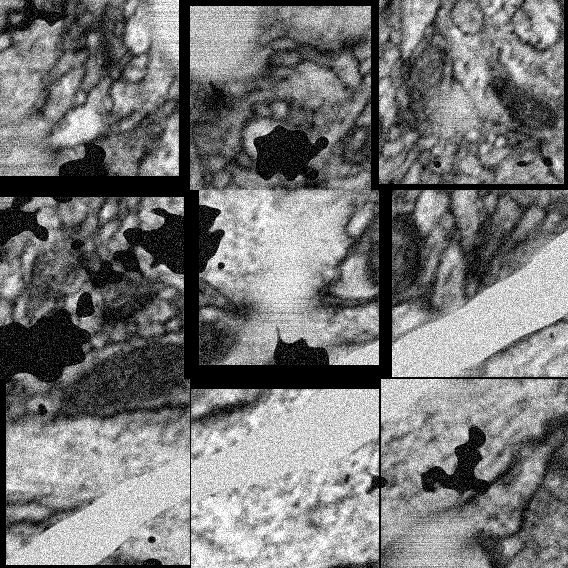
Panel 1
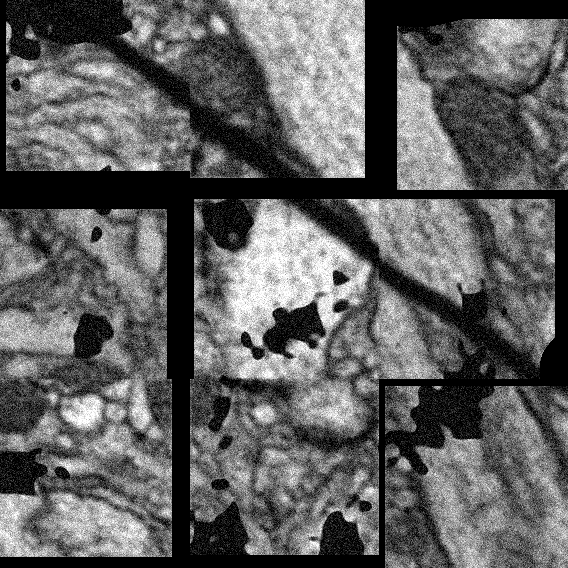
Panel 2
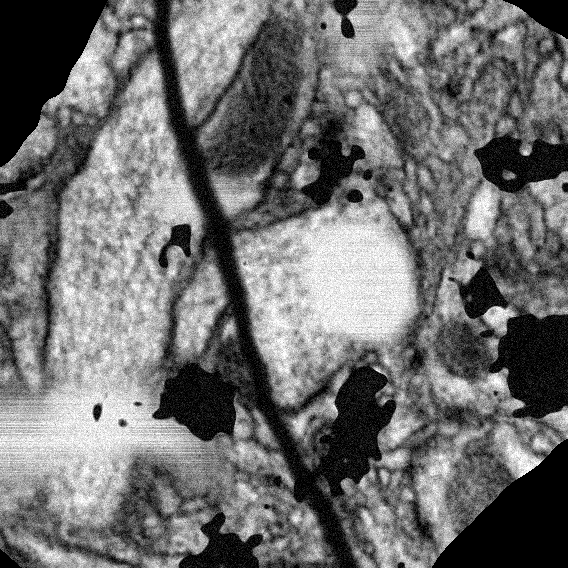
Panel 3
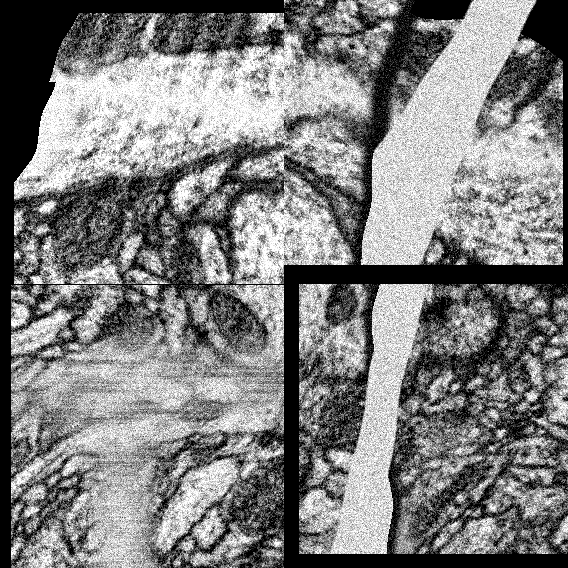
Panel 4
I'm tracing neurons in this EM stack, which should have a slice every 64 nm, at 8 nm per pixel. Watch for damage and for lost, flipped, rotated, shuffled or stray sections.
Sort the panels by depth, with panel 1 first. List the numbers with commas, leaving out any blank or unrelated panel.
1, 3, 2, 4

